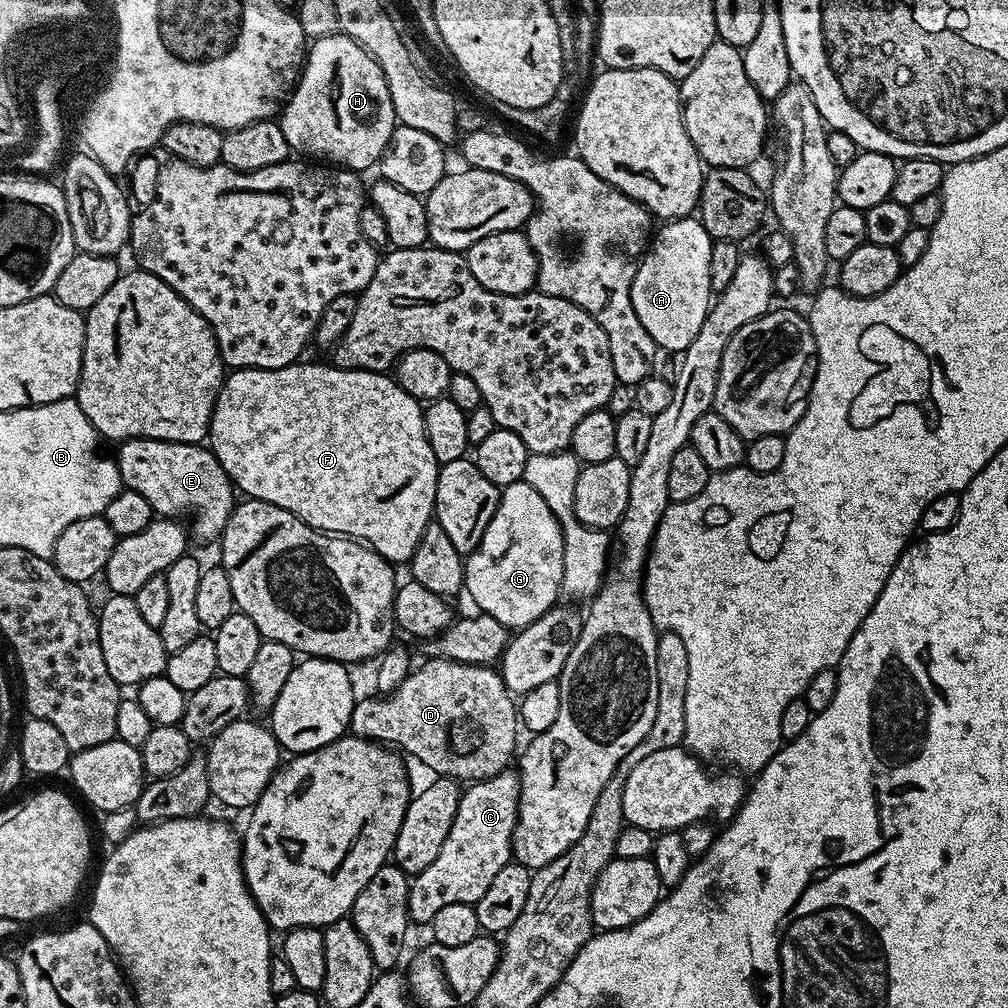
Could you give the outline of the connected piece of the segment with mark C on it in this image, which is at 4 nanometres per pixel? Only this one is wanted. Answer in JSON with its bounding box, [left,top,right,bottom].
[408,770,520,926]

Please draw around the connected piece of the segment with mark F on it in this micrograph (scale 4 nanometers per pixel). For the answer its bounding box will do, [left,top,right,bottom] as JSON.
[207,362,440,566]

